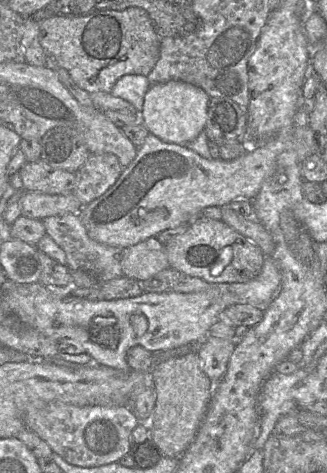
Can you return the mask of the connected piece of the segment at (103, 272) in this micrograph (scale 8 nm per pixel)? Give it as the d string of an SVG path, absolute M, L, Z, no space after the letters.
M78 214L49 216L42 220L46 234L49 235L66 253L66 266L70 271L82 270L96 276L100 283L123 276L121 259L123 250L118 247L99 243L88 236Z

